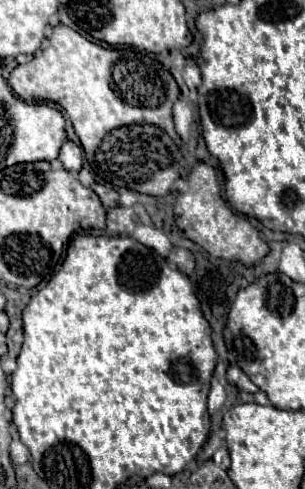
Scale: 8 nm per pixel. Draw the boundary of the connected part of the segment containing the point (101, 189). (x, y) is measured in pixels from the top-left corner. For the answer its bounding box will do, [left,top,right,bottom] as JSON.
[92,183,118,207]

